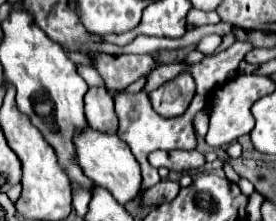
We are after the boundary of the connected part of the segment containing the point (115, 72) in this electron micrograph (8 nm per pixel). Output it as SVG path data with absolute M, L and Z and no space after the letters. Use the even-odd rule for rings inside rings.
M108 53L96 55L96 69L102 75L106 89L110 93L128 87L140 77L146 77L156 67L158 65L152 59L152 55L108 55Z

